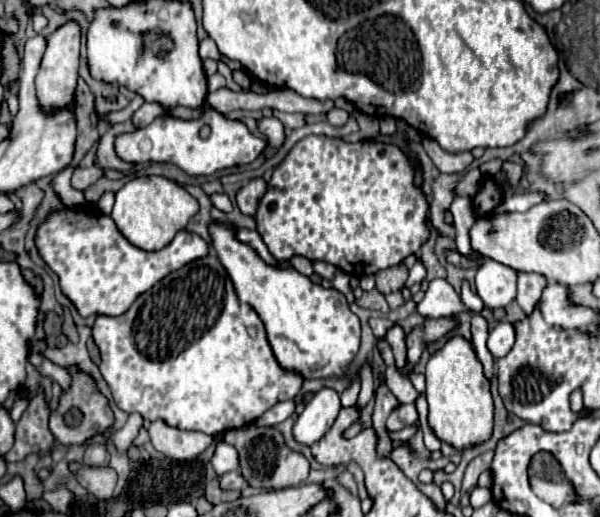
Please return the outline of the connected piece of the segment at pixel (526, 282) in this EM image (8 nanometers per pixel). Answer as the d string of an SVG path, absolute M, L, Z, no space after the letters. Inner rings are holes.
M518 273L518 305L522 311L528 315L530 313L530 303L536 303L542 289L546 287L546 279L536 273Z

